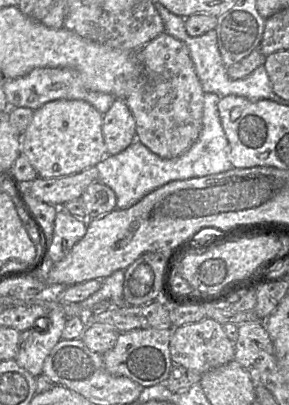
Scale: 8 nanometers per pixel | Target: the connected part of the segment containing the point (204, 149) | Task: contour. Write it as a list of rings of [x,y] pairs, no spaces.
[[[205,93],[201,132],[197,141],[181,156],[172,159],[161,158],[140,141],[135,140],[124,151],[106,155],[96,165],[99,173],[98,181],[110,187],[116,194],[117,209],[130,208],[150,192],[171,181],[218,174],[233,168],[230,161],[230,144],[224,133],[217,107],[220,99],[214,93]]]

